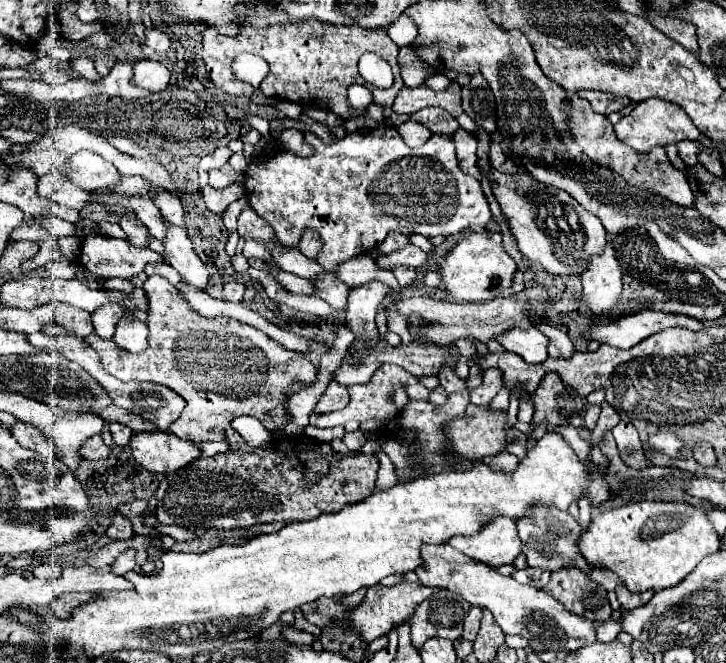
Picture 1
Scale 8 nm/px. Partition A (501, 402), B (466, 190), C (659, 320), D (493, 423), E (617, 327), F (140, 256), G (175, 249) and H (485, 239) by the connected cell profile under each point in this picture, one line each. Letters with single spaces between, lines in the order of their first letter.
A
B
C E
D
F
G
H

